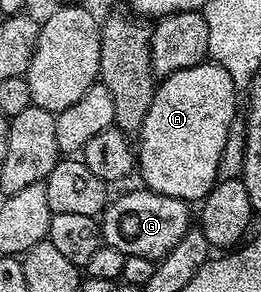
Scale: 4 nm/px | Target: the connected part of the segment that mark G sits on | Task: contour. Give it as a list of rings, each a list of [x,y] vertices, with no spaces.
[[[143,186],[137,188],[137,192],[128,192],[125,196],[118,197],[117,200],[115,197],[104,209],[102,213],[102,240],[103,243],[114,246],[114,250],[122,250],[125,257],[139,254],[142,258],[150,258],[159,262],[164,259],[166,254],[170,254],[170,250],[174,250],[174,246],[178,246],[182,234],[188,232],[190,227],[188,208],[190,208],[190,204],[187,200],[179,200],[178,198],[170,198],[166,194],[149,192]]]

